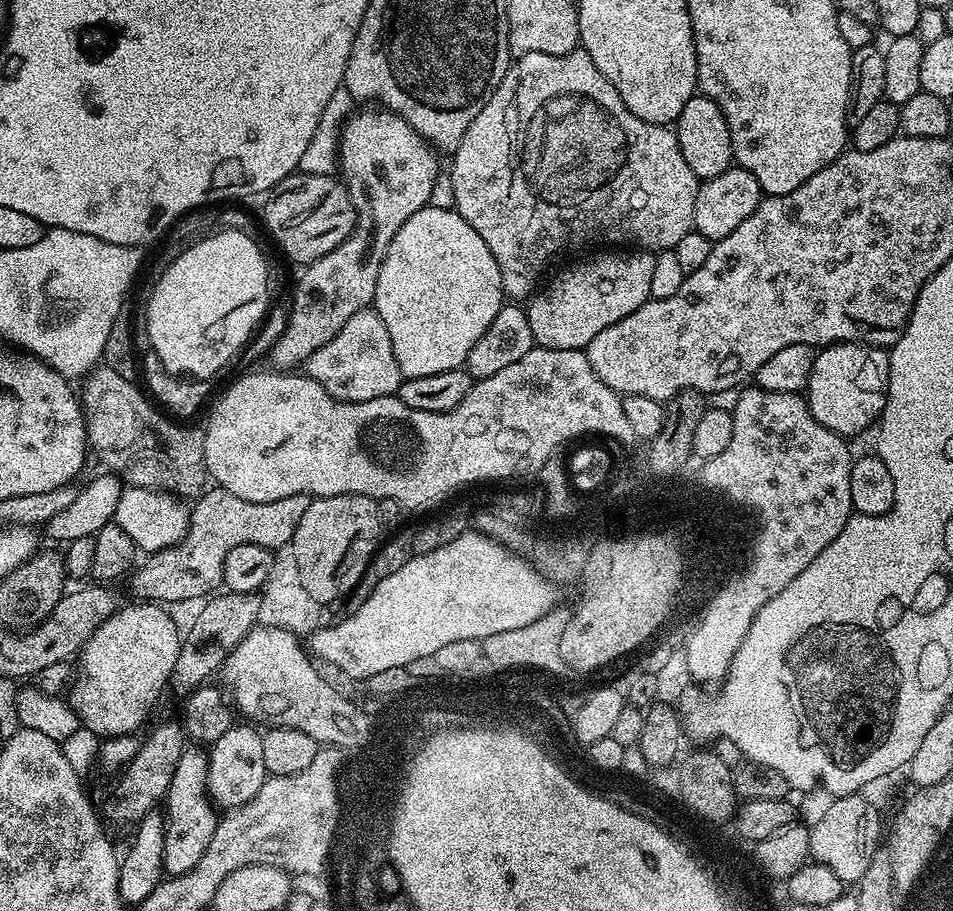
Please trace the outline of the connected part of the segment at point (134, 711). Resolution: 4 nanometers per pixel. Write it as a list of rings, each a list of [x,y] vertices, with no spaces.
[[[137,602],[121,607],[113,616],[106,618],[94,634],[80,649],[80,673],[75,673],[70,685],[70,705],[80,717],[83,727],[95,732],[101,738],[109,736],[127,736],[139,733],[144,719],[152,712],[156,699],[163,694],[164,688],[169,687],[172,671],[176,669],[178,654],[180,653],[181,629],[176,629],[172,616],[167,607],[156,602]]]

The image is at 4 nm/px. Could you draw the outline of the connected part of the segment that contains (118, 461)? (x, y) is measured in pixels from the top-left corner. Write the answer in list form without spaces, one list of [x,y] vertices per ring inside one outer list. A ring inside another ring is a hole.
[[[93,368],[83,377],[82,384],[84,393],[81,391],[78,399],[84,410],[84,425],[88,427],[88,447],[91,455],[96,455],[108,467],[105,469],[111,475],[120,477],[125,485],[133,488],[155,489],[173,493],[180,498],[196,498],[201,495],[208,467],[204,461],[204,434],[199,427],[183,428],[180,425],[183,423],[165,415],[143,391],[140,393],[135,388],[137,385],[133,381],[122,378],[122,374],[118,374],[113,368]]]

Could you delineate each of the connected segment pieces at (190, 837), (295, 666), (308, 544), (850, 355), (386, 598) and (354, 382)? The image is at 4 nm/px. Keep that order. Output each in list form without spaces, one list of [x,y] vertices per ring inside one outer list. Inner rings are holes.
[[[189,747],[178,758],[178,766],[174,769],[174,778],[168,787],[166,797],[166,842],[164,843],[164,872],[168,876],[181,876],[186,870],[194,870],[198,858],[210,846],[210,838],[214,838],[217,809],[214,807],[208,790],[208,758],[198,749]]]
[[[255,626],[232,651],[229,651],[218,669],[218,676],[224,679],[223,691],[231,698],[235,709],[246,715],[243,717],[250,720],[258,717],[277,727],[300,729],[304,734],[309,734],[310,738],[314,738],[318,744],[328,746],[331,740],[338,738],[338,728],[342,722],[340,716],[346,718],[350,714],[350,708],[346,701],[342,702],[342,694],[334,696],[331,688],[320,684],[316,675],[313,675],[312,668],[309,668],[312,660],[306,653],[305,645],[303,648],[299,642],[301,641],[298,636],[287,632],[286,629]]]
[[[318,496],[309,499],[306,514],[294,530],[292,544],[298,576],[321,606],[349,595],[382,543],[380,506],[370,496]]]
[[[830,344],[821,347],[816,353],[806,399],[812,416],[822,422],[826,430],[834,430],[839,436],[853,438],[859,432],[866,431],[871,424],[873,427],[884,415],[888,401],[888,352],[883,348],[871,348],[868,344]]]
[[[467,530],[454,538],[453,541],[448,541],[445,545],[438,546],[433,552],[412,555],[406,562],[406,566],[400,567],[399,570],[394,570],[394,574],[390,574],[390,578],[382,578],[382,582],[378,582],[378,586],[374,586],[374,594],[370,594],[370,598],[366,598],[360,604],[355,605],[354,611],[356,613],[353,616],[348,616],[345,620],[338,621],[333,628],[325,628],[325,626],[316,628],[310,636],[310,641],[312,641],[310,652],[317,661],[323,662],[322,660],[325,660],[326,663],[333,664],[337,668],[335,671],[343,674],[349,680],[370,678],[371,675],[390,670],[391,667],[407,669],[416,659],[426,658],[427,656],[432,657],[435,651],[441,650],[444,646],[449,646],[450,643],[458,642],[459,640],[479,642],[490,631],[504,630],[505,632],[516,634],[526,627],[535,625],[538,622],[535,620],[542,619],[552,608],[552,589],[554,588],[551,581],[541,576],[524,557],[516,555],[511,549],[500,544],[499,541],[481,532]]]
[[[365,310],[354,314],[326,346],[318,346],[314,354],[304,361],[303,371],[326,394],[342,402],[366,402],[370,398],[394,396],[400,391],[400,367],[398,358],[394,358],[394,346],[390,346],[390,334],[386,322],[375,310]]]

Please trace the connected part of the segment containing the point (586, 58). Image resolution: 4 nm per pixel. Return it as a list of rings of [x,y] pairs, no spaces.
[[[577,46],[572,52],[559,56],[558,54],[526,54],[515,62],[509,63],[508,72],[502,78],[498,90],[478,110],[478,118],[470,122],[466,134],[462,134],[462,142],[456,152],[451,153],[452,160],[452,200],[454,210],[474,230],[478,230],[482,242],[490,246],[490,254],[494,254],[494,262],[498,262],[498,270],[502,274],[504,295],[509,301],[524,302],[537,291],[541,283],[540,275],[548,268],[548,263],[555,256],[568,252],[571,248],[588,248],[591,244],[600,246],[631,246],[636,250],[643,250],[659,254],[665,250],[675,249],[686,234],[693,231],[694,198],[698,198],[701,181],[697,180],[694,170],[690,170],[686,158],[682,158],[682,150],[678,146],[678,138],[671,127],[663,124],[651,124],[638,118],[622,102],[618,90],[594,66],[590,54],[585,48]]]

